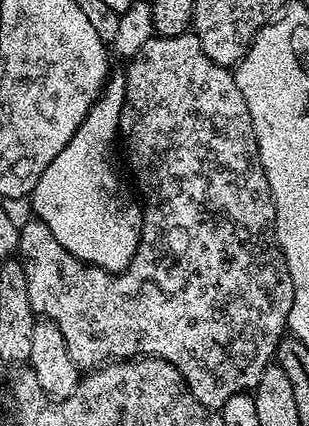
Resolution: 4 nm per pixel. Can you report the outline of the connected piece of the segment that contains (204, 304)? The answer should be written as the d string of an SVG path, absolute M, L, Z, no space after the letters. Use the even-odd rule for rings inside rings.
M192 31L178 36L149 37L149 41L128 61L129 69L123 72L125 78L125 105L121 111L120 143L125 143L125 160L137 179L136 191L143 205L141 221L141 244L137 247L135 258L122 272L108 272L93 264L75 258L47 230L42 220L29 218L19 228L19 242L16 255L23 266L23 274L27 274L27 294L31 298L34 313L44 319L51 320L63 334L67 342L67 354L71 354L71 362L78 370L100 368L102 364L127 360L130 358L152 358L166 360L183 374L191 394L203 406L220 410L235 394L252 393L257 387L259 378L263 378L263 370L274 363L279 342L286 335L291 306L293 305L293 283L287 270L287 262L281 247L277 244L277 228L275 226L275 202L271 194L271 186L267 182L267 174L261 165L259 150L255 142L255 130L251 122L251 110L247 110L247 102L243 102L243 94L239 94L239 86L235 82L233 72L219 66L203 54L203 46Z

